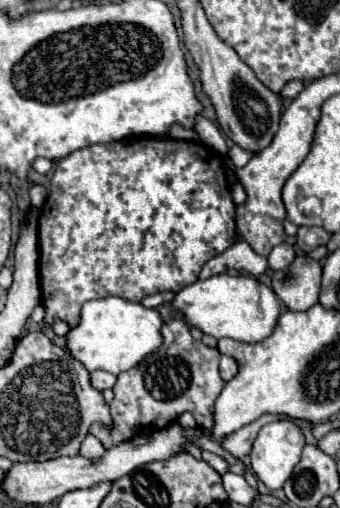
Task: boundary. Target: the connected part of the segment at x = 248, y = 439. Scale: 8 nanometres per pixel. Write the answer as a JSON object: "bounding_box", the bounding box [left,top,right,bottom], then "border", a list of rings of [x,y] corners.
{"bounding_box":[222,413,312,459],"border":[[[266,413],[266,415],[262,415],[260,419],[256,419],[256,421],[252,421],[252,423],[248,423],[246,427],[242,427],[242,429],[238,429],[234,435],[230,435],[224,443],[222,443],[222,447],[224,449],[228,449],[236,459],[240,459],[240,457],[244,457],[244,455],[248,455],[250,453],[250,449],[252,449],[252,443],[254,443],[254,439],[256,439],[256,435],[258,435],[258,431],[262,429],[262,425],[266,425],[266,423],[270,423],[270,421],[280,421],[280,419],[290,419],[292,423],[296,423],[298,427],[312,427],[312,423],[310,421],[306,421],[306,419],[294,419],[294,417],[288,417],[288,415],[274,415],[274,413]]]}

